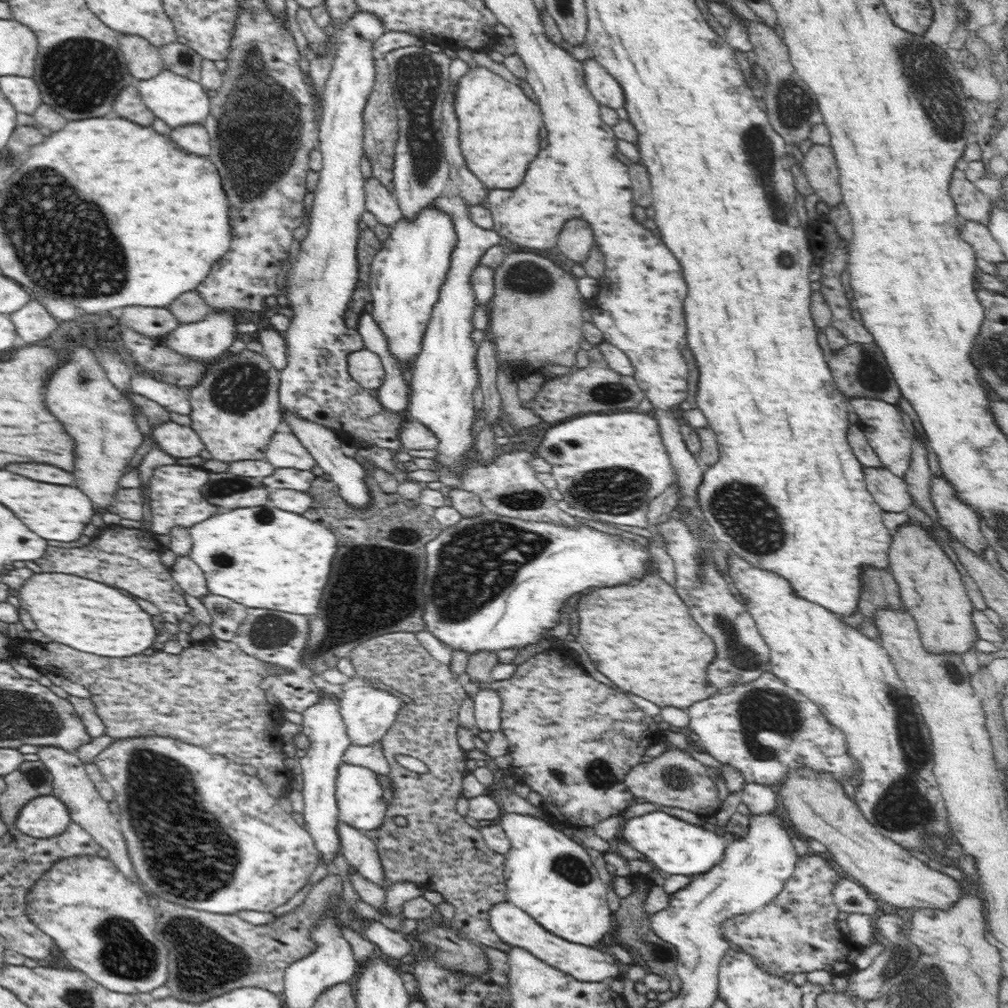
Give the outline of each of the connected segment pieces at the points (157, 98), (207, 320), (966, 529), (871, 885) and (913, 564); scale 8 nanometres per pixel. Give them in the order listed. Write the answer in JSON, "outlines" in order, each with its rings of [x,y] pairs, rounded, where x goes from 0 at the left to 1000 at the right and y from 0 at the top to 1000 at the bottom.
{"outlines":[[[[167,67],[147,79],[134,81],[134,84],[143,103],[171,128],[184,123],[200,124],[209,112],[209,97],[204,94],[204,88],[196,80],[179,75]]],[[[211,309],[196,319],[179,322],[175,327],[169,328],[163,335],[163,340],[175,350],[204,361],[213,359],[221,349],[226,348],[236,330],[234,315],[230,310]]],[[[927,472],[923,481],[924,498],[930,508],[932,522],[959,546],[970,551],[981,542],[975,532],[971,511],[963,502],[949,496],[943,480],[934,472]]],[[[792,761],[788,766],[782,767],[774,779],[772,797],[779,802],[786,817],[798,831],[807,831],[820,841],[820,849],[829,855],[829,860],[835,868],[850,874],[857,882],[872,889],[872,893],[885,897],[889,901],[942,903],[950,892],[954,891],[956,886],[948,873],[921,860],[890,835],[872,826],[871,821],[855,808],[850,797],[841,791],[835,778],[827,772],[827,769],[817,767],[812,770],[812,765],[806,762]]],[[[903,516],[901,520],[895,520],[893,524],[885,528],[885,537],[881,550],[882,563],[884,570],[892,583],[892,590],[895,594],[898,605],[910,619],[914,638],[923,649],[956,649],[971,634],[970,626],[964,616],[964,598],[958,588],[958,583],[952,574],[952,568],[937,549],[935,543],[925,534],[924,530],[917,526],[911,519]]]]}

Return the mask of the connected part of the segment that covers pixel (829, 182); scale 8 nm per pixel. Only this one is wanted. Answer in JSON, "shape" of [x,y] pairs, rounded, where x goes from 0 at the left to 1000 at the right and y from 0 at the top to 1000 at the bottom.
{"shape":[[[808,143],[796,161],[795,169],[808,191],[819,205],[829,206],[836,200],[832,184],[832,169],[824,145]]]}

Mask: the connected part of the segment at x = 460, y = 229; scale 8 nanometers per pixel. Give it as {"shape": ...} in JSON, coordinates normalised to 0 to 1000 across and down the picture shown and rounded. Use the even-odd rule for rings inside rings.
{"shape":[[[437,194],[429,200],[429,203],[448,215],[454,240],[448,248],[446,266],[440,282],[437,284],[435,300],[424,320],[419,336],[419,347],[410,357],[404,407],[407,409],[408,417],[423,423],[437,438],[432,444],[433,454],[430,454],[437,462],[437,466],[432,467],[433,471],[439,482],[453,485],[458,484],[456,472],[462,471],[471,461],[469,456],[464,455],[464,448],[468,446],[471,438],[468,422],[475,415],[475,409],[470,405],[468,391],[475,383],[475,375],[471,356],[473,342],[466,335],[467,329],[470,328],[467,315],[472,304],[465,274],[474,264],[473,261],[482,248],[498,240],[498,234],[490,228],[472,224],[465,217],[465,205],[456,194],[449,196]]]}

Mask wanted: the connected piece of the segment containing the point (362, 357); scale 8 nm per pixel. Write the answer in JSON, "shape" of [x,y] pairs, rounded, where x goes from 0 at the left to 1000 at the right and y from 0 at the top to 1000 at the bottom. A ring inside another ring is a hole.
{"shape":[[[363,345],[343,353],[347,373],[361,385],[370,389],[382,376],[382,367],[374,351]]]}

